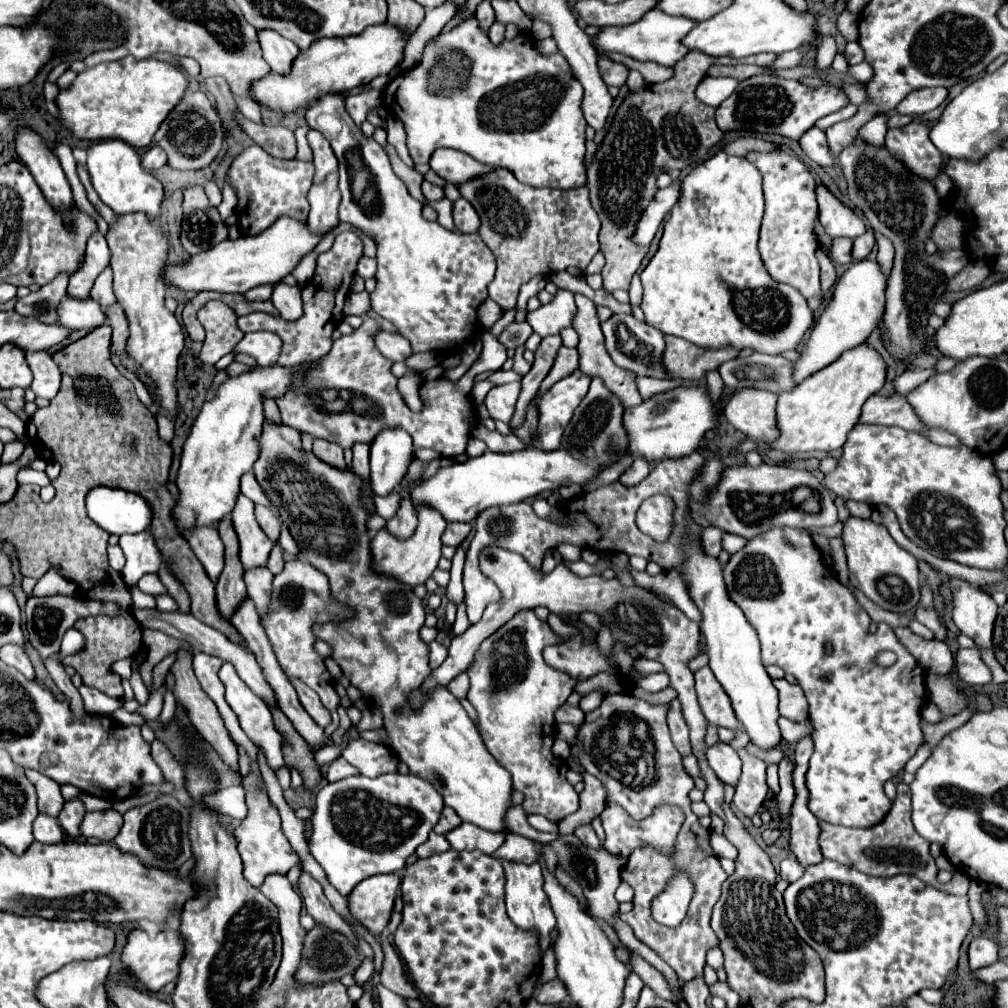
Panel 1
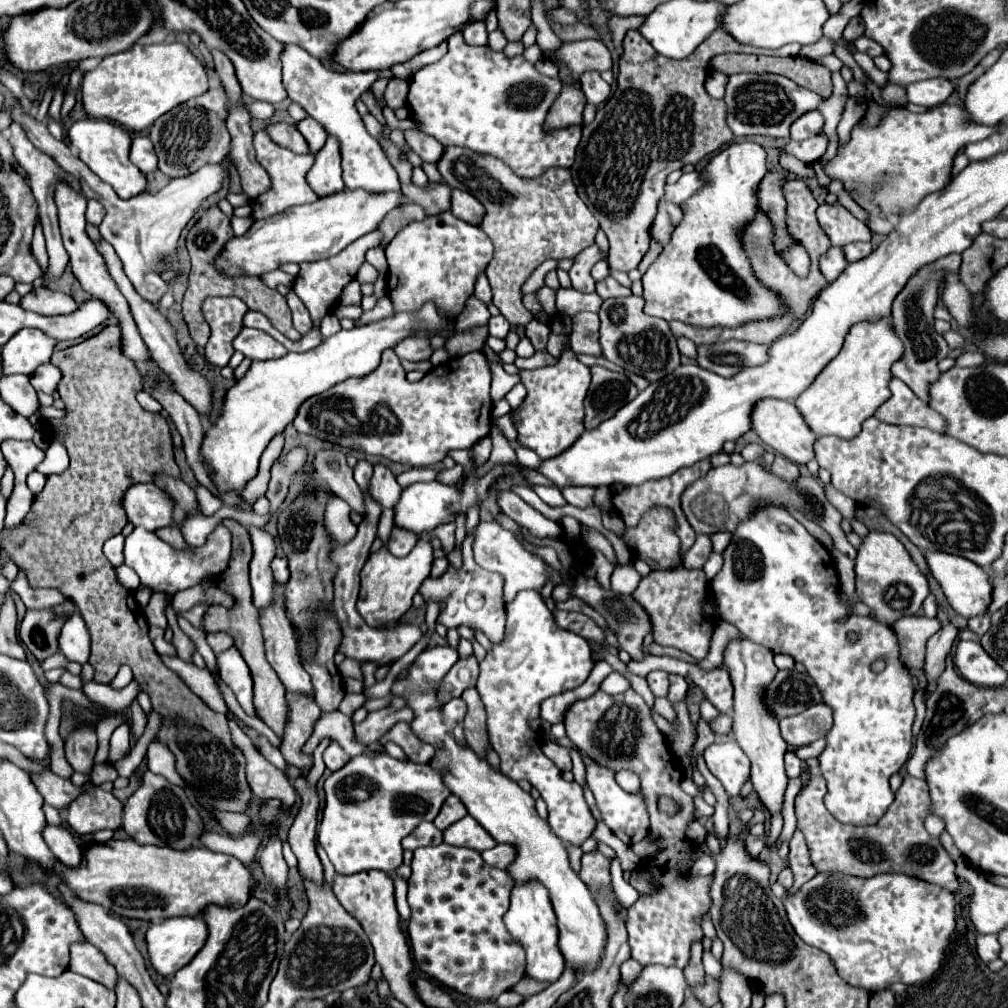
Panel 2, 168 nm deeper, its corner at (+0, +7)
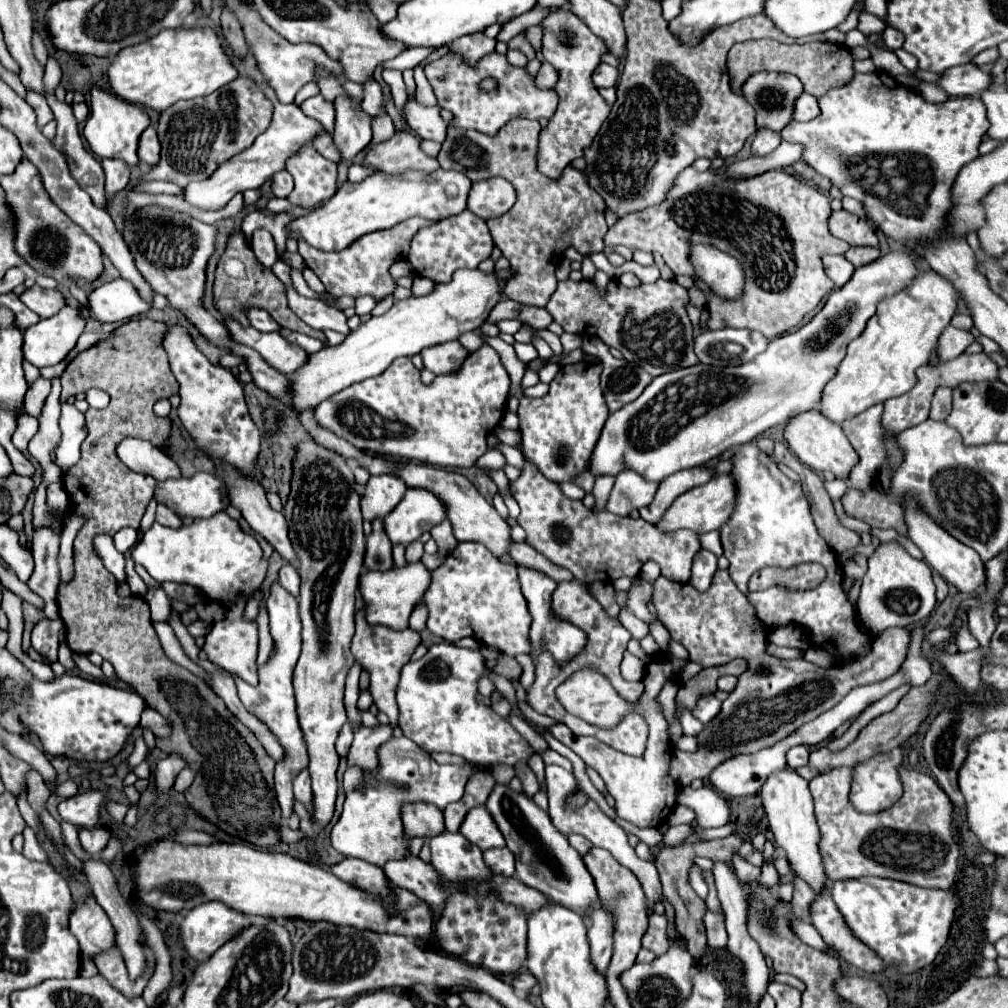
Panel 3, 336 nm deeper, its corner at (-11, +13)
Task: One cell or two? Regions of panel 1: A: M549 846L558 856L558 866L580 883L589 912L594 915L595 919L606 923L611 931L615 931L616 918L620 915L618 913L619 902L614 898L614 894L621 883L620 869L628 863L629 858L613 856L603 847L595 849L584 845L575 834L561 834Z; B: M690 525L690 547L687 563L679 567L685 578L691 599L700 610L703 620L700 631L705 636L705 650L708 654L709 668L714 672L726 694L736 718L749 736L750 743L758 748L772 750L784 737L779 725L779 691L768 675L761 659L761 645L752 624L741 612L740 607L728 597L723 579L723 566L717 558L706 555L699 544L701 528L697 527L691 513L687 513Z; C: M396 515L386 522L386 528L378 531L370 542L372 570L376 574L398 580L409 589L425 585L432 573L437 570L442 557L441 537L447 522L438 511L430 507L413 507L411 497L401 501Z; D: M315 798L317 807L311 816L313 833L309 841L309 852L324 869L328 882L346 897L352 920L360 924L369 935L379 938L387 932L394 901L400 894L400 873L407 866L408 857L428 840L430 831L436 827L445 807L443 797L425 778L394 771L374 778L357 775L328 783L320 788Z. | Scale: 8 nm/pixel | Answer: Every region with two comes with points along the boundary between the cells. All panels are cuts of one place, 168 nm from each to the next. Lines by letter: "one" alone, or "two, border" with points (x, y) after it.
A: one
B: one
C: two, border (418, 510), (413, 534), (406, 539), (391, 535), (385, 528)
D: two, border (399, 873), (389, 872), (387, 874), (368, 876), (362, 879), (347, 894), (347, 897)

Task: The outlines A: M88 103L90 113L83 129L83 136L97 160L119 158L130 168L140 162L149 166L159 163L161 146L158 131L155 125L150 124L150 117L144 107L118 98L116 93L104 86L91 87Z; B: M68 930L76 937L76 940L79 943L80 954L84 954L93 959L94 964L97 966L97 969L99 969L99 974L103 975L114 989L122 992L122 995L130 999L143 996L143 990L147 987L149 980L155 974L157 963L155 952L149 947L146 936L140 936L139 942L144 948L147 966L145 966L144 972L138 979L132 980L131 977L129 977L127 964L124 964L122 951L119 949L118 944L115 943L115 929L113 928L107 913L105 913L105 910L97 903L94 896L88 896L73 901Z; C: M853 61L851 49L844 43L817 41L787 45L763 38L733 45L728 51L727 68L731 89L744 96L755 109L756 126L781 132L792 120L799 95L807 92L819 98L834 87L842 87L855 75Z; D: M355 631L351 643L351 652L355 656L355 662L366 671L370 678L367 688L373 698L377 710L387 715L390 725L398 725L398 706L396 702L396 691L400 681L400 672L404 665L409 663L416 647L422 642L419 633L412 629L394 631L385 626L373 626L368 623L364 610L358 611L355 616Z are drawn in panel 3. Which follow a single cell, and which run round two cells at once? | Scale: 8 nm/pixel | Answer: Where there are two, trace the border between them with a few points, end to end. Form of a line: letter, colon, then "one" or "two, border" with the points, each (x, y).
A: two, border (149, 123), (142, 131), (137, 142), (136, 154), (140, 161)
B: two, border (115, 943), (104, 952), (92, 958)
C: two, border (804, 91), (794, 74), (760, 71), (755, 72), (743, 84), (744, 95)
D: one

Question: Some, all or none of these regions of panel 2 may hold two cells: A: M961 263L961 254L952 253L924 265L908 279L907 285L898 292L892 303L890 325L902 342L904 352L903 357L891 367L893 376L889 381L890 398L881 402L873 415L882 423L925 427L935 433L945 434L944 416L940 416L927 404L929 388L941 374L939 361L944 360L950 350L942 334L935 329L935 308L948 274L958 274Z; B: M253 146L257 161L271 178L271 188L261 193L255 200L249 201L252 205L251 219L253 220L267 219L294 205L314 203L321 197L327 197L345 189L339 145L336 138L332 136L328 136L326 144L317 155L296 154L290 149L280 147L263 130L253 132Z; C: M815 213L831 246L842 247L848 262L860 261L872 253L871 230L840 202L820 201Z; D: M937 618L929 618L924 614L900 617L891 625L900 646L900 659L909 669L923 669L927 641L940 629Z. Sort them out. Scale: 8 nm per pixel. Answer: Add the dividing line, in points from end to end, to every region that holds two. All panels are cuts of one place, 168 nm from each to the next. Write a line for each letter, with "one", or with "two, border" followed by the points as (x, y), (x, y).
A: two, border (892, 376), (902, 380), (926, 402)
B: two, border (315, 155), (313, 164), (305, 174), (305, 181), (319, 197)
C: two, border (870, 242), (848, 242), (842, 247)
D: one

